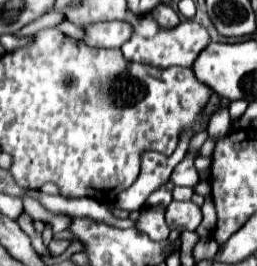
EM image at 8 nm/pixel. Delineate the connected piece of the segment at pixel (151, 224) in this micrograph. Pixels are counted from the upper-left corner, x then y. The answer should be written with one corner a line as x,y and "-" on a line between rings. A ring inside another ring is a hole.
169,181
149,195
141,207
141,217
137,219
137,229
147,233
151,241
165,241
169,237
169,227
165,225
165,205
171,201
173,185

